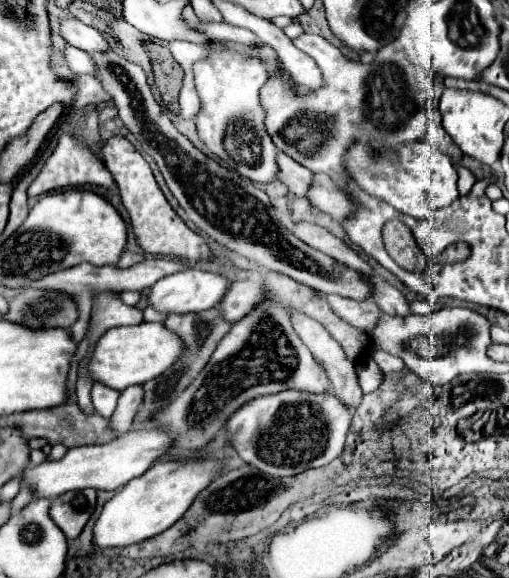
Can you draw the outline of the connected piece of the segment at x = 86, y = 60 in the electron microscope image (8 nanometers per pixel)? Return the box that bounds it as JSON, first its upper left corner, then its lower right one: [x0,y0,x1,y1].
[64,46,96,76]

